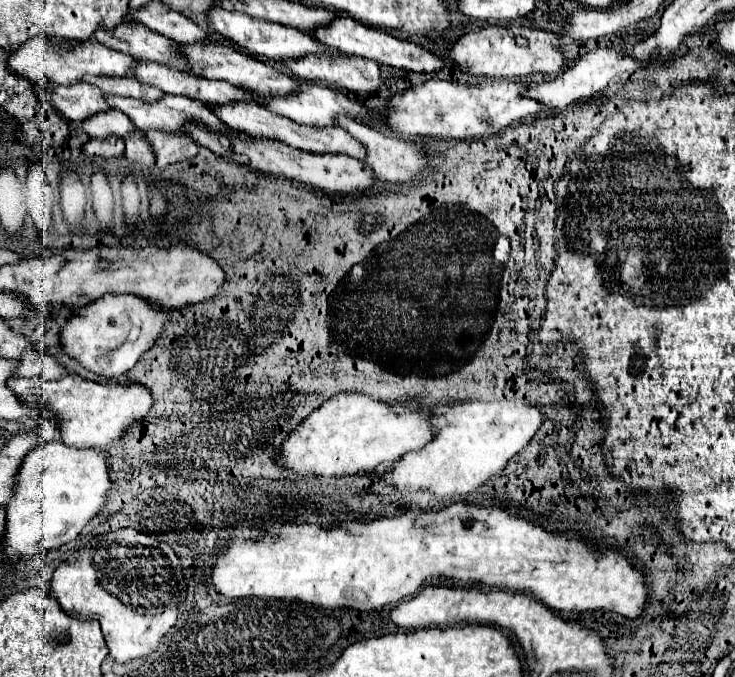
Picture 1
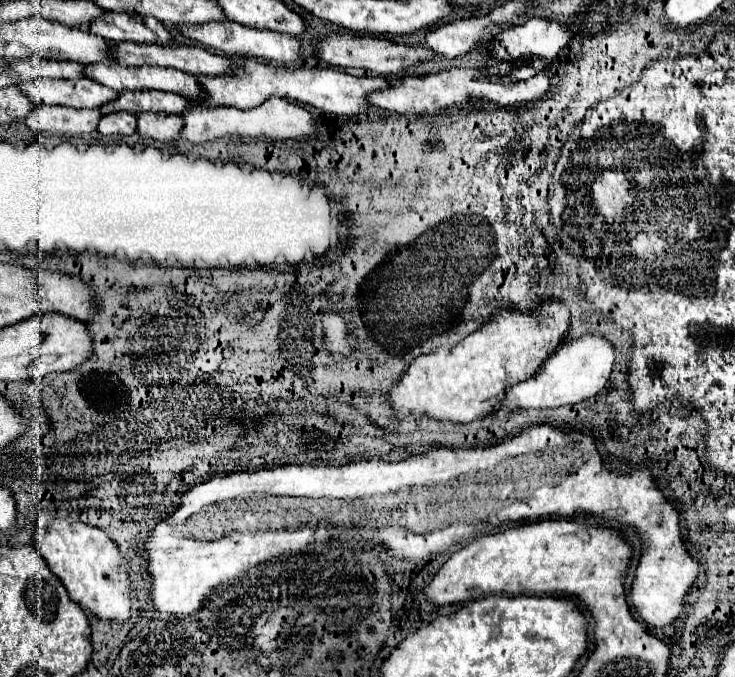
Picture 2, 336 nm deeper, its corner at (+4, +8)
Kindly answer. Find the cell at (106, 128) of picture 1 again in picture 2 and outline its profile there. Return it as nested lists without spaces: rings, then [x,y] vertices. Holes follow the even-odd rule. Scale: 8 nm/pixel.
[[[35,107],[25,123],[33,131],[43,133],[61,133],[61,135],[81,135],[97,129],[101,119],[99,109],[71,109],[71,107]]]

